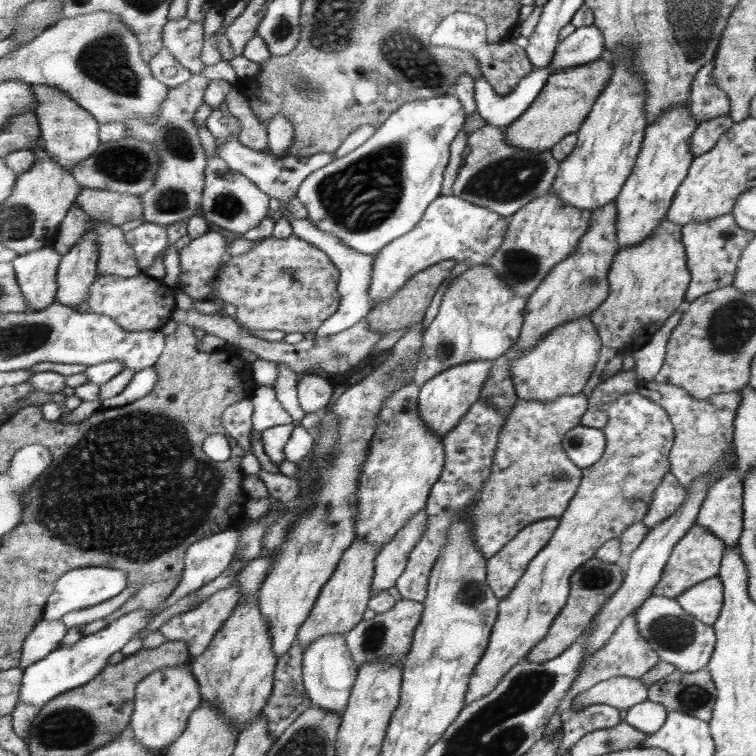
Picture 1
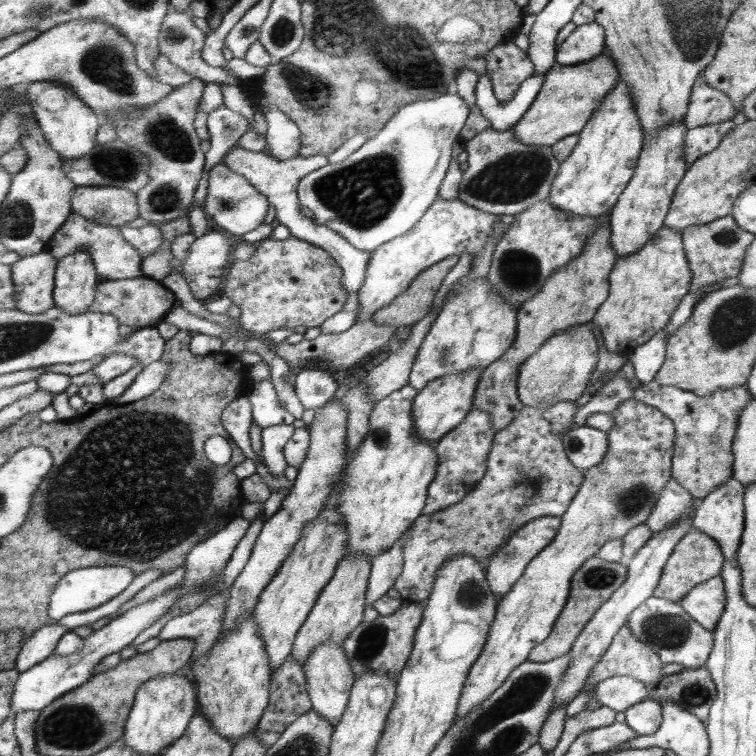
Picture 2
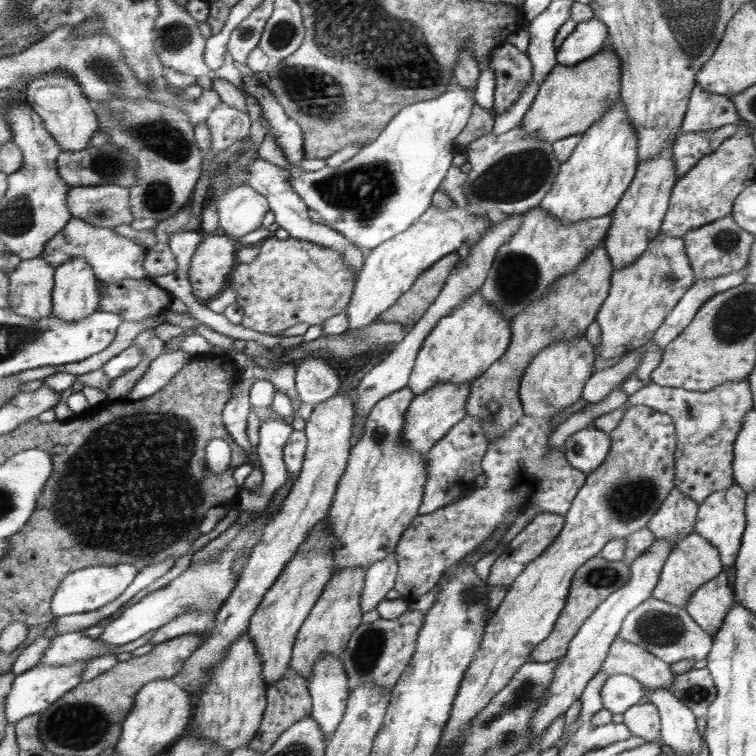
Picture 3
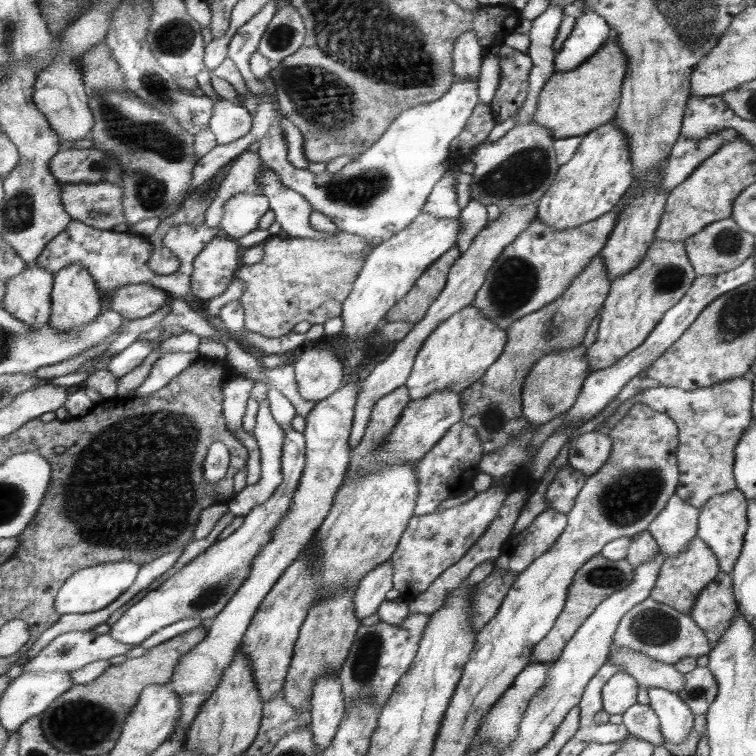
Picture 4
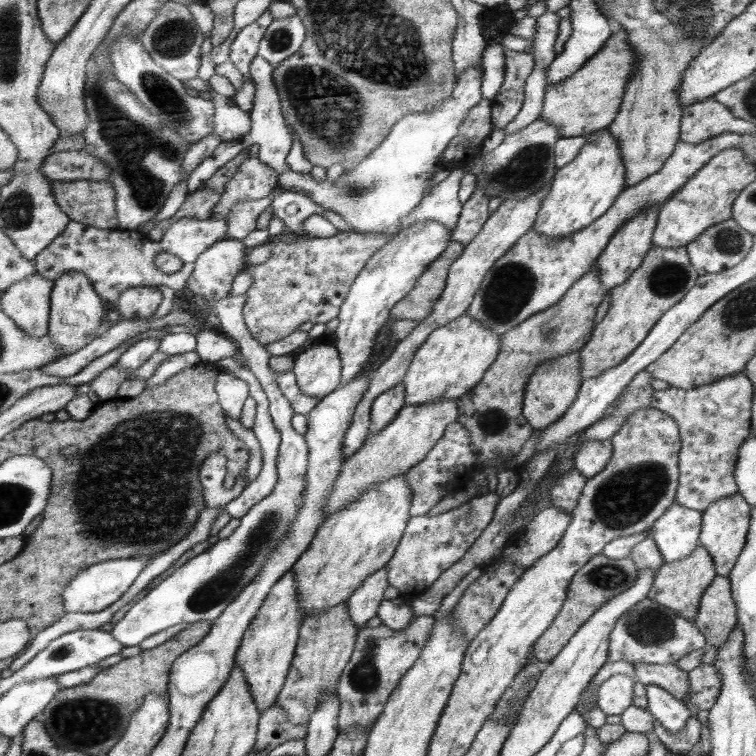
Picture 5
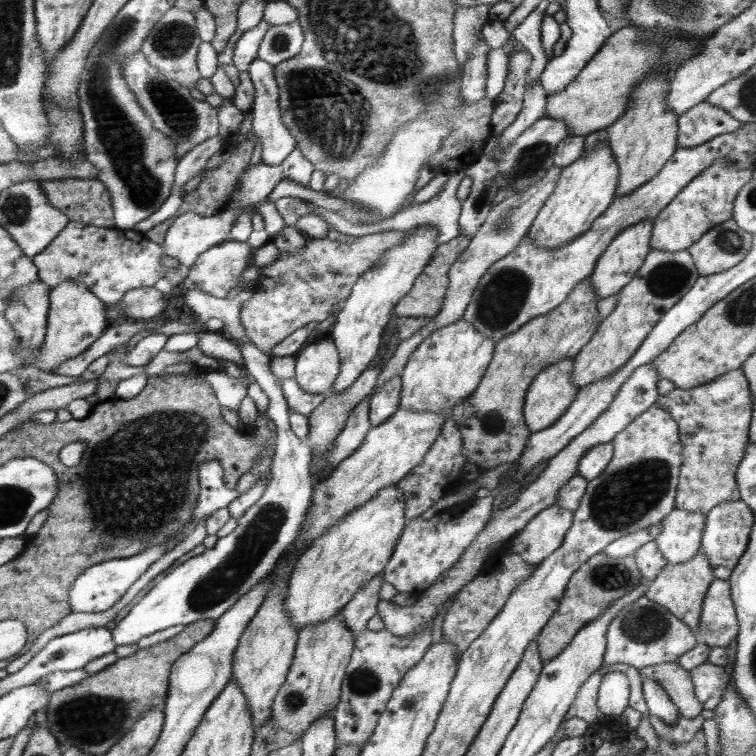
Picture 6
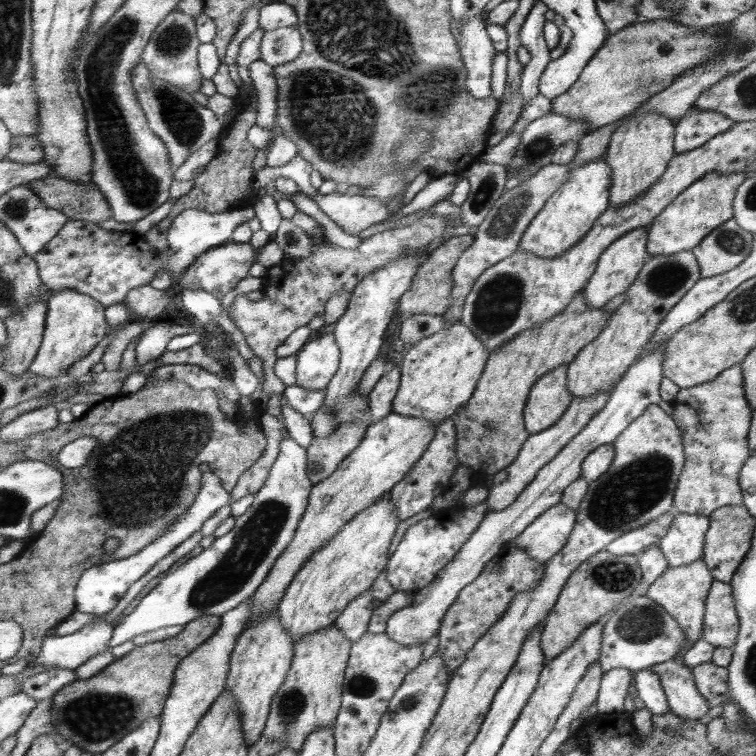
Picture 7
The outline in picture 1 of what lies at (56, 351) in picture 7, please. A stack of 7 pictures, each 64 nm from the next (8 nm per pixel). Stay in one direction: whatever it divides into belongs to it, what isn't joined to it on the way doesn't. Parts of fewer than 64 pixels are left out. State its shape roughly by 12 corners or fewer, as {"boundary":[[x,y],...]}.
{"boundary":[[97,226],[63,255],[56,302],[79,308],[99,277]]}

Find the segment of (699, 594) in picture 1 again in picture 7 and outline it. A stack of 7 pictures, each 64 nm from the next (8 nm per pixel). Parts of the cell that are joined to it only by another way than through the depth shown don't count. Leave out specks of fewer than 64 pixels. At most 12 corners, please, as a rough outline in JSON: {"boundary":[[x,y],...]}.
{"boundary":[[712,579],[699,639],[731,648],[738,631],[729,583]]}

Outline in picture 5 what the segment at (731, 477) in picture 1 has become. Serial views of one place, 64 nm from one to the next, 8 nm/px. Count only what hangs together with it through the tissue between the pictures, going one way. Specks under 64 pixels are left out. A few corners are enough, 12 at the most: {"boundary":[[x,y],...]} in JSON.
{"boundary":[[737,492],[701,512],[698,543],[727,577],[750,506]]}

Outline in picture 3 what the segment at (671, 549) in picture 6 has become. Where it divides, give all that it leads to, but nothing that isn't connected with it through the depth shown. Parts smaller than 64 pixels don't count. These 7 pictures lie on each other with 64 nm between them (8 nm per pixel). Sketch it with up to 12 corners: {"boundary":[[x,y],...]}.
{"boundary":[[673,486],[646,527],[676,544],[692,532],[697,506]]}

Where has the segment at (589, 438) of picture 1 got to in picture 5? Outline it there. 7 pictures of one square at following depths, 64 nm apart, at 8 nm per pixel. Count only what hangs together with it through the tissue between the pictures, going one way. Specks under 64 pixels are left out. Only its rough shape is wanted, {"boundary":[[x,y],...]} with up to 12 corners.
{"boundary":[[585,439],[575,468],[586,480],[596,477],[612,456],[612,443]]}

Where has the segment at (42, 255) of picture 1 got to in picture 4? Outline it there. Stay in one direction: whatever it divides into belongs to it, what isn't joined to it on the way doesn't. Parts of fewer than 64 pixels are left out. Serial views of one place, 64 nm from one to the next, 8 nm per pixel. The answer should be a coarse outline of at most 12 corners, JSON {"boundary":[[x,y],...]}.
{"boundary":[[38,262],[8,282],[3,308],[39,329],[56,276]]}

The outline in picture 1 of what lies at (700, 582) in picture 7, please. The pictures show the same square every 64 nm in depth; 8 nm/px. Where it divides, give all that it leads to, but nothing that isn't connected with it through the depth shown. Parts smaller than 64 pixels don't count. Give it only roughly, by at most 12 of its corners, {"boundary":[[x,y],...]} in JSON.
{"boundary":[[694,524],[651,595],[674,599],[716,576],[724,548]]}

